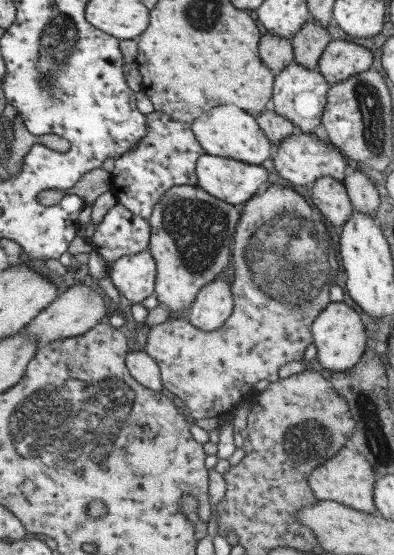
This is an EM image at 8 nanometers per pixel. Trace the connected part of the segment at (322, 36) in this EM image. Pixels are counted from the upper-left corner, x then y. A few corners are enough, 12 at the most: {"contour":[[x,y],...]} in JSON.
{"contour":[[309,19],[290,41],[294,61],[308,70],[331,39]]}

